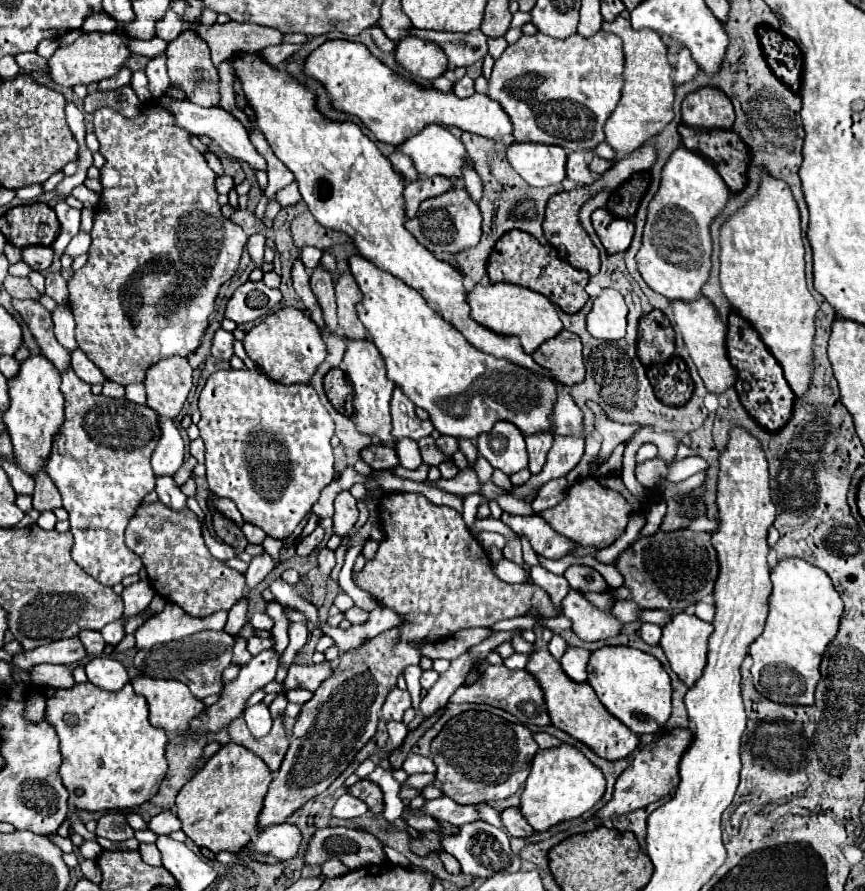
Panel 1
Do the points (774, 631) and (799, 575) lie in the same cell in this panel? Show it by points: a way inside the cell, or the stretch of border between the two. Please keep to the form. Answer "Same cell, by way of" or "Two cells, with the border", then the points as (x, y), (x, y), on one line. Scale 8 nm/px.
Same cell, by way of (786, 625)

